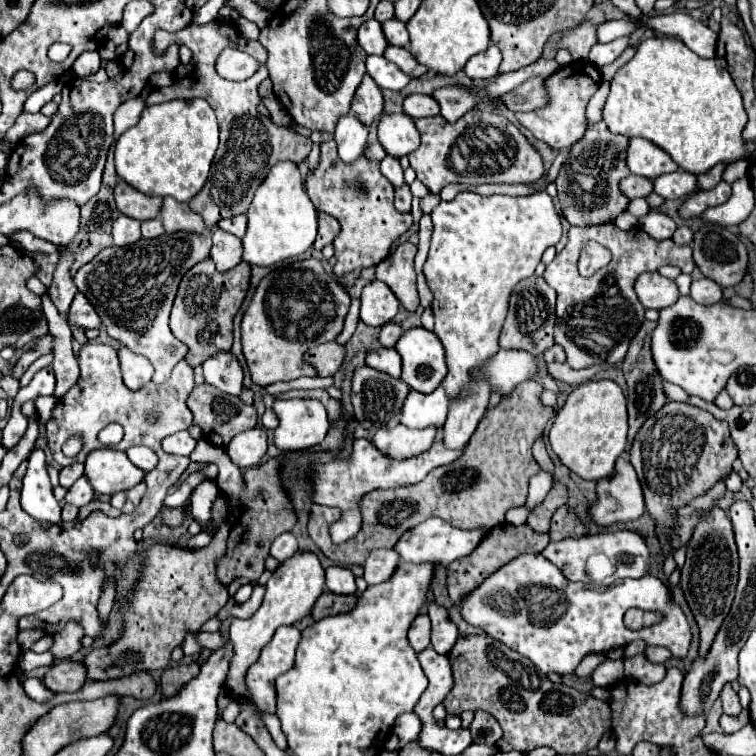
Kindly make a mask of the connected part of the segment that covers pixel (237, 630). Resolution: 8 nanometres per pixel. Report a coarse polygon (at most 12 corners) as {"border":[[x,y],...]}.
{"border":[[297,551],[267,581],[263,605],[233,619],[225,689],[249,701],[249,665],[281,625],[311,611],[325,589],[317,555]]}

